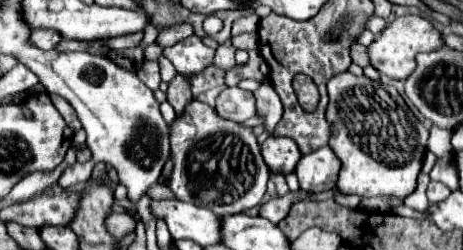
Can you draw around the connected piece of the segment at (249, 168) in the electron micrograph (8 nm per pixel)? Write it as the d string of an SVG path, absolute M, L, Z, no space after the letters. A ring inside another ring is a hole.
M192 99L170 127L172 171L168 187L180 201L206 205L216 215L234 215L262 203L270 171L252 127L222 119L214 107Z

